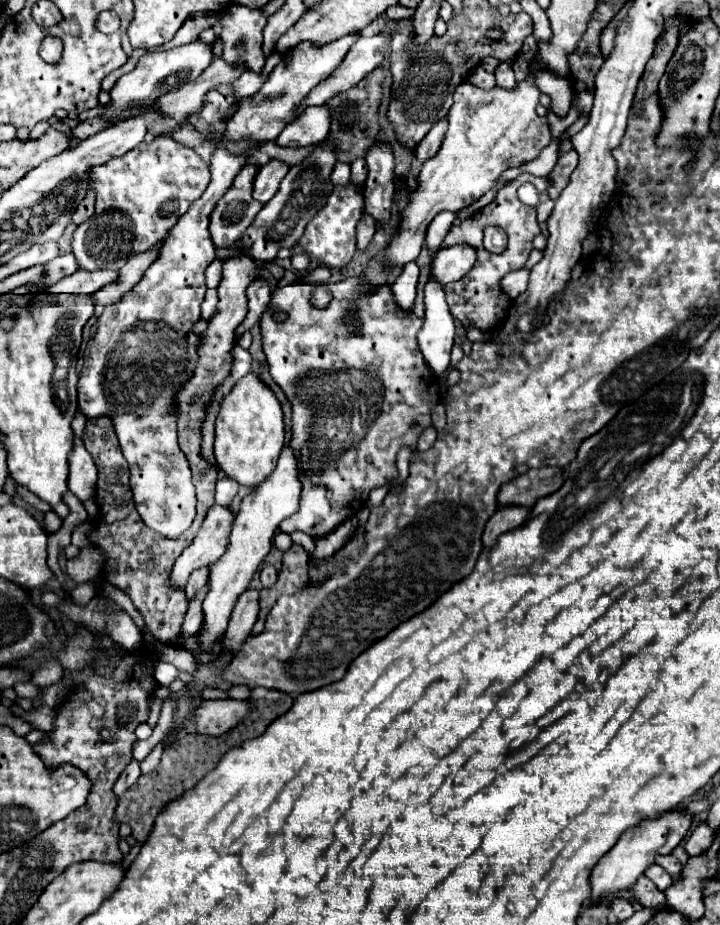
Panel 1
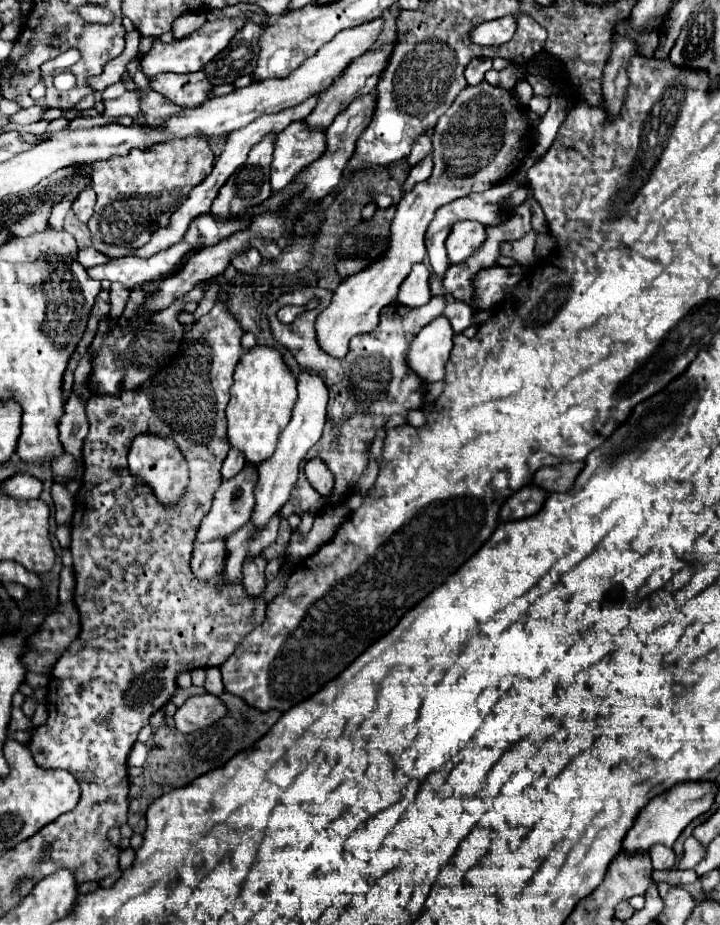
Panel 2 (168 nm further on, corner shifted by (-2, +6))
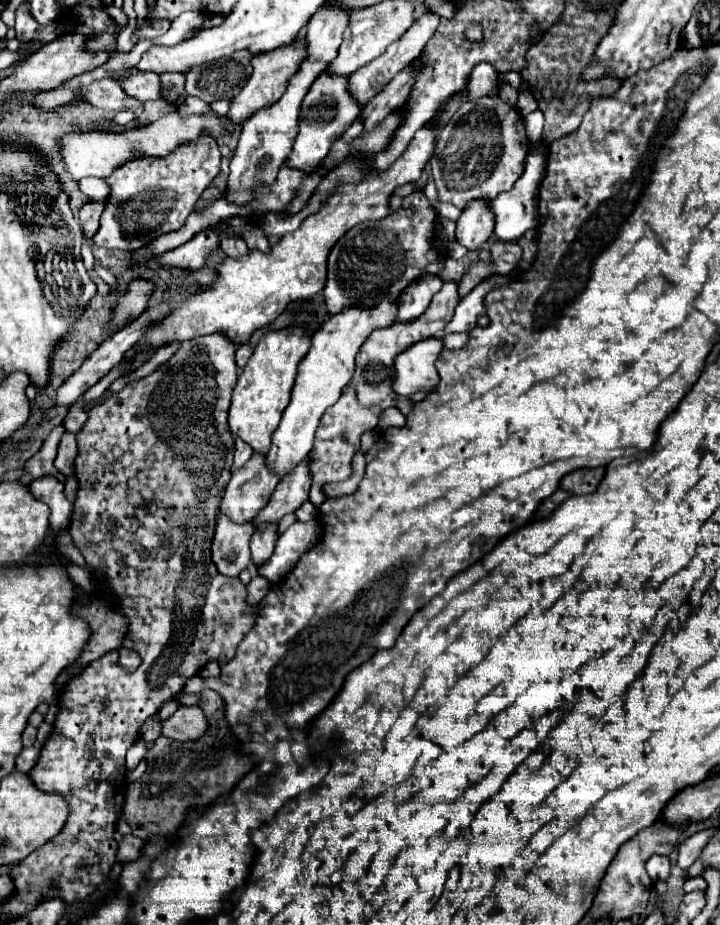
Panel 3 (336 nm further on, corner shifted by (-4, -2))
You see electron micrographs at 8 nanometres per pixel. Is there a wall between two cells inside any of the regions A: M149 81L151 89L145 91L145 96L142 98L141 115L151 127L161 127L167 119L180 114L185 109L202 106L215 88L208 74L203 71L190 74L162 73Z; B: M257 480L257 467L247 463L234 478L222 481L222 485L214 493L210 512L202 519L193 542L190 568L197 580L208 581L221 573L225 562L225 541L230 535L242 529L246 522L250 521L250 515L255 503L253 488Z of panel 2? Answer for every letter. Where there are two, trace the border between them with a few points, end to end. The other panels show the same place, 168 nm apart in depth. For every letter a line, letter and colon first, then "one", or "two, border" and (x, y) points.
A: two, border (150, 89), (154, 89), (185, 108)
B: two, border (224, 541), (219, 538), (194, 546)

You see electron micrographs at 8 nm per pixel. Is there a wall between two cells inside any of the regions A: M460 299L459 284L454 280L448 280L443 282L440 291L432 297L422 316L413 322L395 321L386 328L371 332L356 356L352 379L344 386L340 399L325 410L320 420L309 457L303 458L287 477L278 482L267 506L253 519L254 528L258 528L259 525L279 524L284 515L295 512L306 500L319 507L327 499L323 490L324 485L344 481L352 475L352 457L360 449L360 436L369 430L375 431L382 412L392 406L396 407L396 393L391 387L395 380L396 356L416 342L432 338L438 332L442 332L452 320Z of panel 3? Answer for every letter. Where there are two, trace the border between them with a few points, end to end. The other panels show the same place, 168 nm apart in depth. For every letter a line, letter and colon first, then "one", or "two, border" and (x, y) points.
A: two, border (309, 456), (308, 470), (311, 473), (311, 483), (308, 491), (309, 499)

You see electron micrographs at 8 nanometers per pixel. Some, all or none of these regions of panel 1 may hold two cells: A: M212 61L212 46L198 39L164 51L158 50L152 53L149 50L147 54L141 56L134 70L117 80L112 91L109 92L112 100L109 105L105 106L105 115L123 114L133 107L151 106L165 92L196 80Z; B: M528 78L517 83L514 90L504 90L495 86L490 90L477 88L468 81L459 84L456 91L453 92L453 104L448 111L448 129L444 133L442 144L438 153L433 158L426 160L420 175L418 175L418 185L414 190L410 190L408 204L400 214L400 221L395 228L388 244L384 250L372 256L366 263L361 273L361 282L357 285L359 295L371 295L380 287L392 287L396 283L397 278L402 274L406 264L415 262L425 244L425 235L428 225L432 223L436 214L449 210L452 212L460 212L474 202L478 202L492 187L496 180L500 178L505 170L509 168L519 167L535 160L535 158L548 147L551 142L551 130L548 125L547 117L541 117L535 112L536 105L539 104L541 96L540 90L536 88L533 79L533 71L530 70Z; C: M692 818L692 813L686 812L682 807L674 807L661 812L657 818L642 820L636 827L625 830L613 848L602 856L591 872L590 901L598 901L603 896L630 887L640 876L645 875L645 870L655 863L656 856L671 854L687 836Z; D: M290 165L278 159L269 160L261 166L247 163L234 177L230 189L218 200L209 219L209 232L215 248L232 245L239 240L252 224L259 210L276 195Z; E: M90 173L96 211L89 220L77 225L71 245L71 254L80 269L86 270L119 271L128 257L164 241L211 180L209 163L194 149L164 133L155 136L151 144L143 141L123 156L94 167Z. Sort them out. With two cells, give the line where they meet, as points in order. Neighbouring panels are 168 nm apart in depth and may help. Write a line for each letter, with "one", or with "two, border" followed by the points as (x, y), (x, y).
A: one
B: one
C: one
D: two, border (260, 166), (253, 179), (251, 194), (263, 204)
E: one

